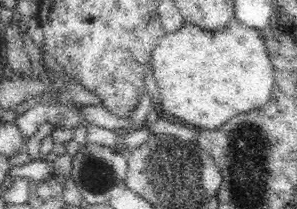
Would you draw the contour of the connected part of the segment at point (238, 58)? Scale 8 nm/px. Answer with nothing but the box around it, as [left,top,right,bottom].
[151,19,275,130]

